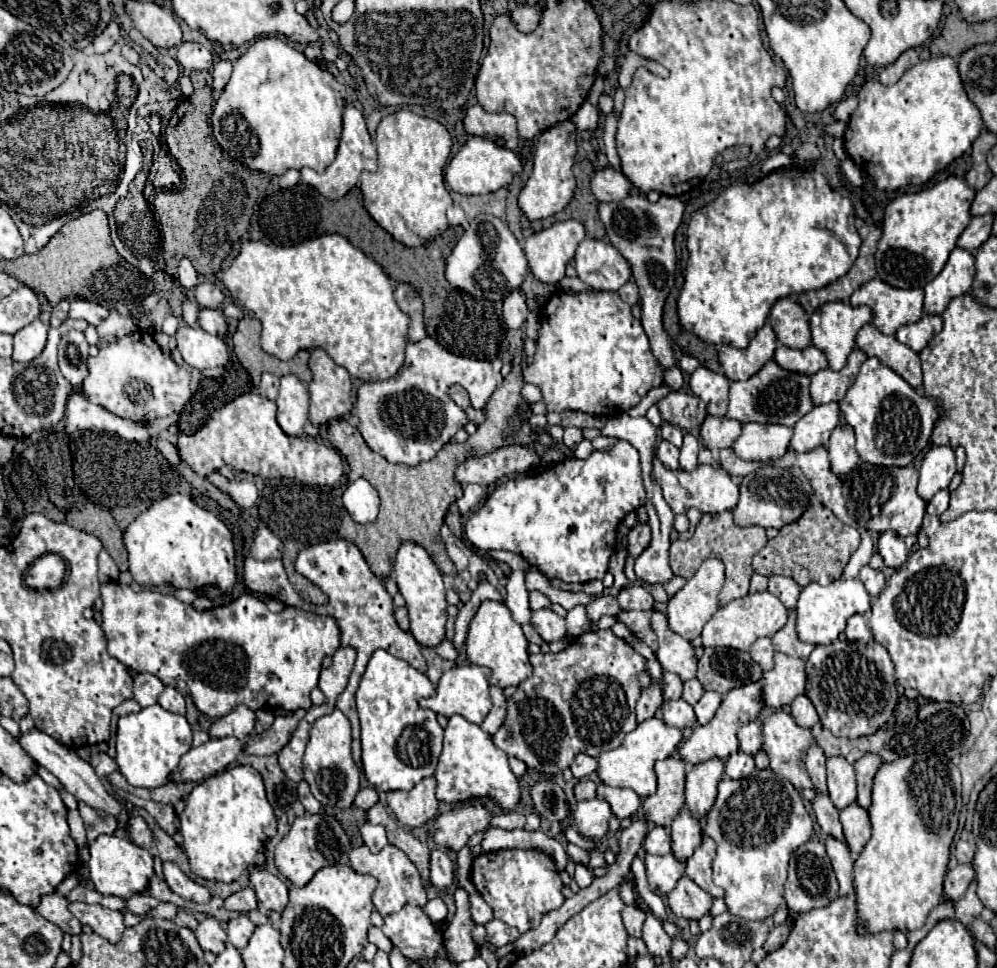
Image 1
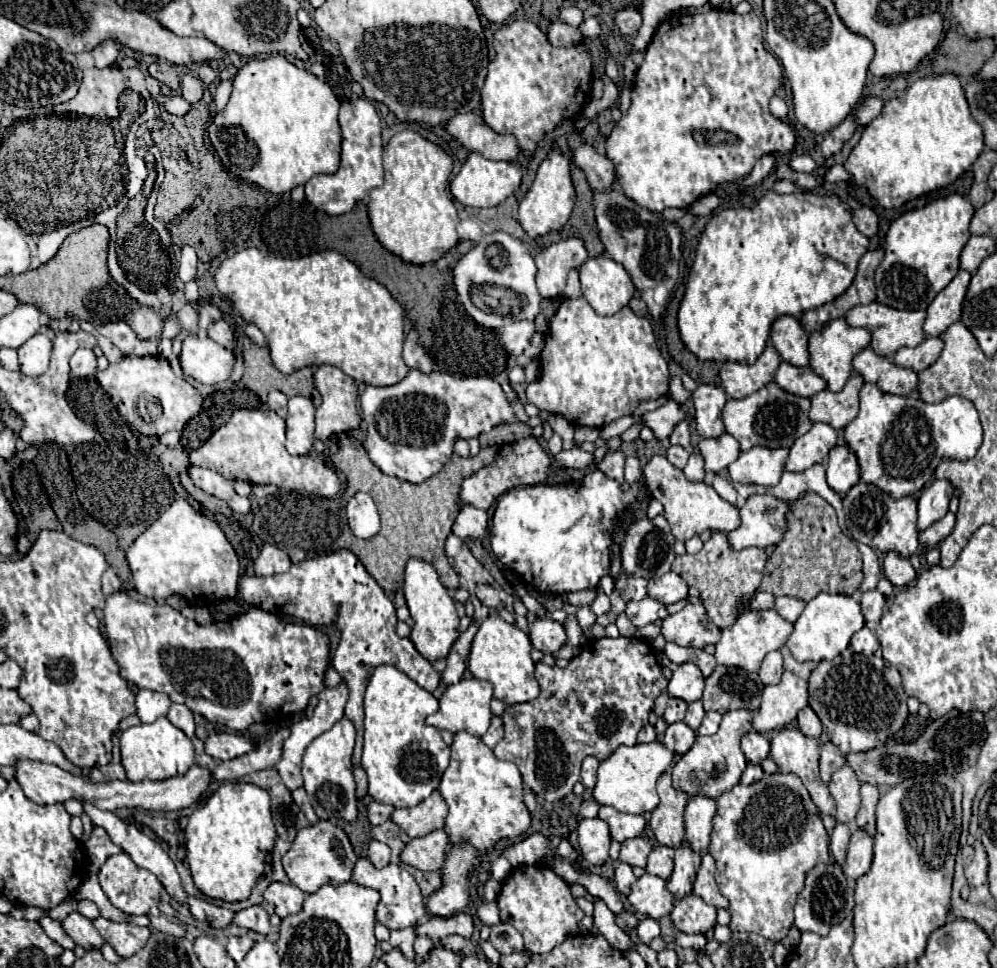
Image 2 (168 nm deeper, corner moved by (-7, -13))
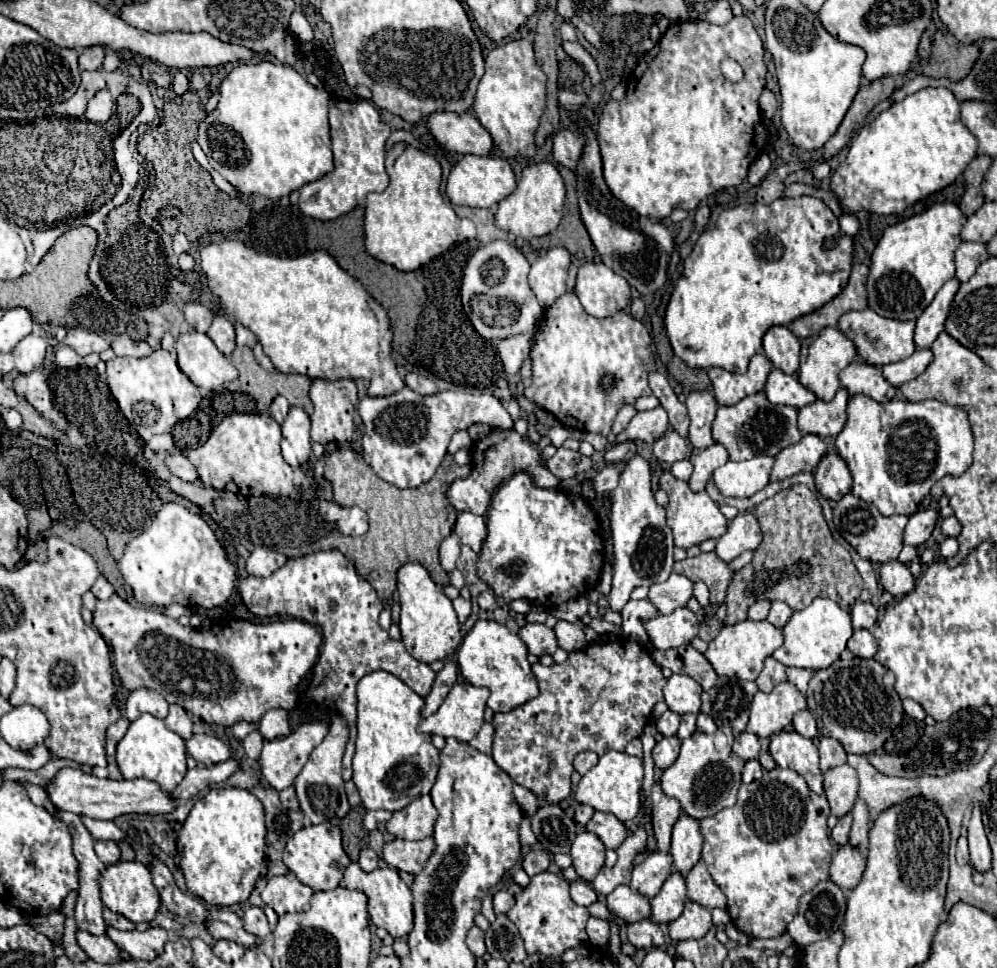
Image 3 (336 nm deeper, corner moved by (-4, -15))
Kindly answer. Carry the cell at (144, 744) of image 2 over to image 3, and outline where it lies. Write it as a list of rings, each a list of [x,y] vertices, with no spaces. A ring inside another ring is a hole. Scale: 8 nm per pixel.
[[[146,714],[134,720],[126,736],[118,742],[116,762],[126,780],[146,778],[146,780],[158,782],[166,792],[172,792],[186,776],[186,746],[178,734],[166,728],[164,720]]]

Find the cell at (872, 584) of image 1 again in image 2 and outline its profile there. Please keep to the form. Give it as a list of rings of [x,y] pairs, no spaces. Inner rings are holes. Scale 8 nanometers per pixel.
[[[871,590],[861,596],[861,612],[865,622],[879,622],[883,610],[885,610],[885,596],[879,590]]]

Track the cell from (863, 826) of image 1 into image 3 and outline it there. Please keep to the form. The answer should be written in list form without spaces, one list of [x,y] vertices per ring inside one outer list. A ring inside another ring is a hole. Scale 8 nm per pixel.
[[[774,768],[770,772],[764,772],[760,780],[754,780],[752,784],[742,784],[738,790],[738,800],[732,808],[724,808],[718,814],[700,820],[704,836],[702,860],[706,862],[714,882],[728,898],[726,910],[734,926],[748,938],[782,936],[786,932],[786,926],[798,912],[800,896],[810,892],[810,888],[814,888],[814,884],[818,884],[820,880],[828,878],[828,866],[830,866],[830,880],[834,880],[834,884],[838,884],[842,890],[852,890],[862,878],[866,870],[866,858],[858,848],[846,844],[838,848],[838,852],[832,858],[832,842],[826,826],[828,816],[830,816],[830,806],[826,796],[810,792],[798,772]]]

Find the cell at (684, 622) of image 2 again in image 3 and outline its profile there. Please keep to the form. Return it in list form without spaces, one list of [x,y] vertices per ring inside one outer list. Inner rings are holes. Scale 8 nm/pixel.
[[[678,608],[672,614],[656,616],[650,620],[650,624],[646,624],[646,630],[658,650],[668,650],[690,644],[690,640],[698,636],[698,626],[700,622],[690,608]]]

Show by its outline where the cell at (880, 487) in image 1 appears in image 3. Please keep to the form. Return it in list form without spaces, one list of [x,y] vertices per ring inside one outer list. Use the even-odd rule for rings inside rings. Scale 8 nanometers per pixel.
[[[846,494],[834,508],[834,524],[842,534],[842,538],[850,542],[862,558],[882,564],[898,558],[904,546],[904,528],[908,524],[908,516],[902,514],[882,516],[874,504],[868,504],[854,494]]]

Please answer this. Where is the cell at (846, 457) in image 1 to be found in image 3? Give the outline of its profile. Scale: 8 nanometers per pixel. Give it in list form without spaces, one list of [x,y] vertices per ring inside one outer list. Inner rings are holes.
[[[830,452],[826,454],[816,472],[814,472],[814,480],[816,480],[816,488],[822,496],[826,496],[826,500],[838,502],[844,494],[848,494],[852,490],[852,480],[850,480],[850,470],[848,464],[842,460],[842,456]]]

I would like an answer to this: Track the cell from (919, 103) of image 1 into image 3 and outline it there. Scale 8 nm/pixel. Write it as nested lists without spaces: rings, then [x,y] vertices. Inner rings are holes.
[[[922,88],[902,102],[892,104],[876,120],[866,124],[852,140],[846,160],[832,174],[832,192],[842,206],[852,212],[868,210],[876,214],[900,214],[914,202],[950,186],[964,168],[974,160],[978,150],[976,136],[964,126],[960,118],[960,102],[948,88]]]

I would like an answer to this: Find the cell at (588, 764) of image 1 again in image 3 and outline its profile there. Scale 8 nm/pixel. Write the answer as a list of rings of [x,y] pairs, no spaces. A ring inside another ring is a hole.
[[[580,752],[576,758],[574,758],[574,768],[580,776],[584,776],[594,764],[598,762],[598,756],[594,752]]]

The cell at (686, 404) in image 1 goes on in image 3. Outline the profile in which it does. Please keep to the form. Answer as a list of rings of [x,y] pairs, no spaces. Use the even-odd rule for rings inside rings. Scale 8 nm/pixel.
[[[662,406],[648,410],[648,412],[636,412],[636,416],[630,420],[626,430],[622,430],[616,438],[616,442],[624,440],[642,440],[642,442],[654,442],[662,438],[668,432],[668,414]]]

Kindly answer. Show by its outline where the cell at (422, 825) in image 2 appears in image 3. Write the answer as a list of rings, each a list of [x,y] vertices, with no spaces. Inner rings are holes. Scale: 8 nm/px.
[[[426,794],[414,800],[412,804],[408,804],[404,810],[394,812],[390,822],[386,824],[386,830],[396,838],[422,840],[434,834],[436,818],[438,818],[438,810],[432,804],[432,798]]]

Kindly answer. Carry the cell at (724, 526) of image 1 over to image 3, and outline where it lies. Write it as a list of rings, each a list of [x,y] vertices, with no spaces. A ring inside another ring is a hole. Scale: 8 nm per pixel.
[[[700,552],[694,558],[686,558],[674,564],[676,574],[684,574],[692,582],[702,580],[710,590],[710,604],[722,606],[726,602],[726,590],[734,578],[734,570],[716,556],[716,552]]]

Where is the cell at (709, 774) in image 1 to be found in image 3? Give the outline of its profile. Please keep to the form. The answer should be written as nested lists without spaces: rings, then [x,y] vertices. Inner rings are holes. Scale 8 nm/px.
[[[680,814],[678,822],[674,824],[672,832],[672,850],[674,856],[674,868],[682,874],[688,874],[690,868],[700,860],[702,852],[702,832],[700,832],[700,820]]]

